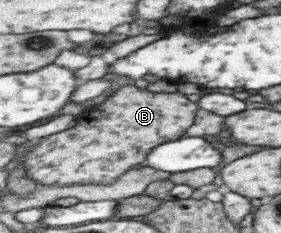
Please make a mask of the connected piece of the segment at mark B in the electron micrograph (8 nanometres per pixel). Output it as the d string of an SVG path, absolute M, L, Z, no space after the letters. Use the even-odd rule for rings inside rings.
M124 85L104 104L82 111L82 120L73 128L36 140L19 164L26 165L26 175L37 184L111 183L136 164L146 162L148 153L156 146L184 137L195 123L199 109L199 103L192 102L182 92L150 92L135 85ZM112 120L118 124L118 130L114 128L114 134L106 134L106 128L112 128Z

